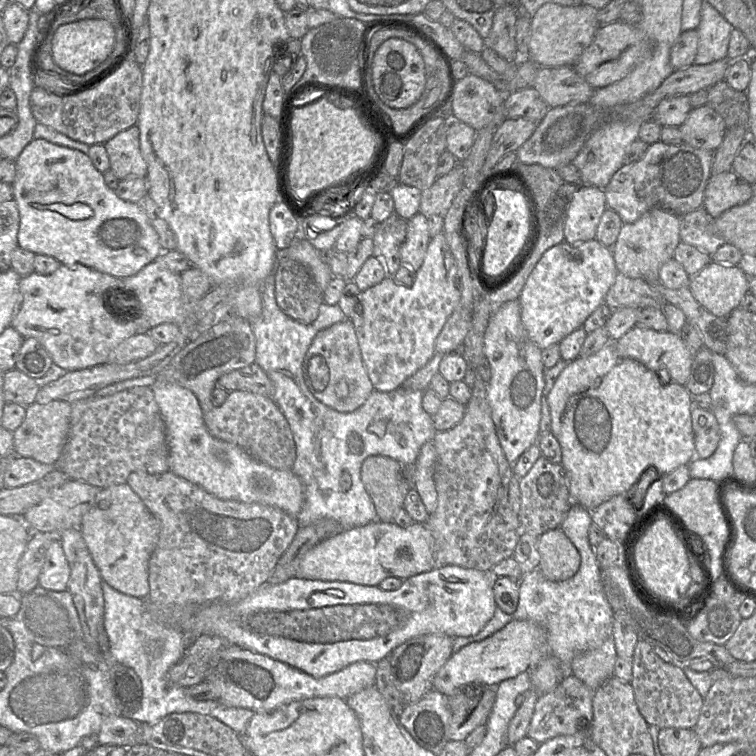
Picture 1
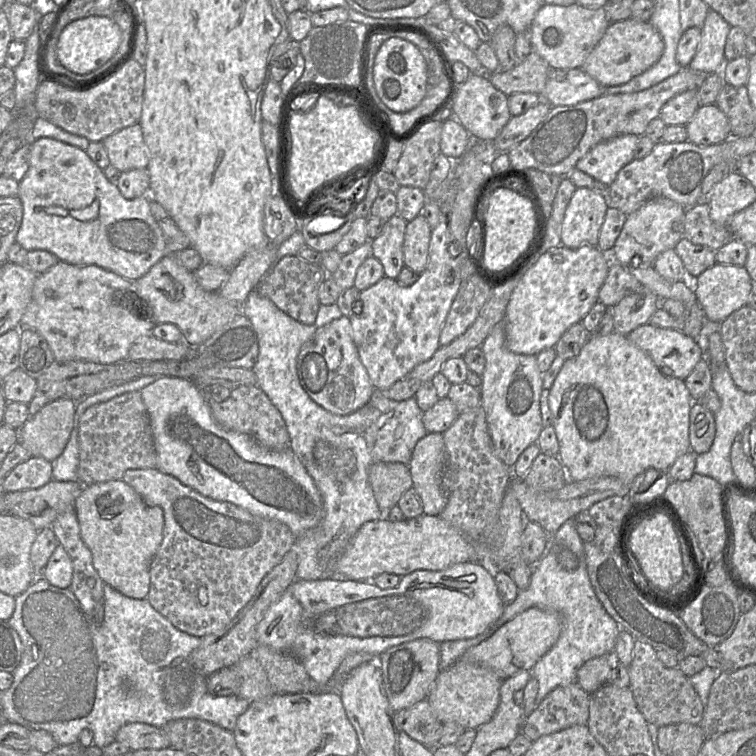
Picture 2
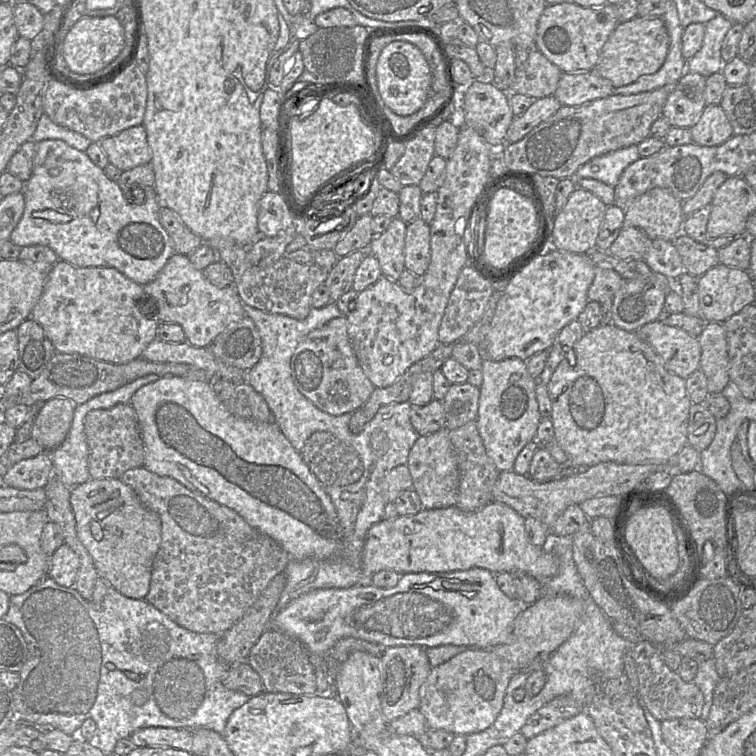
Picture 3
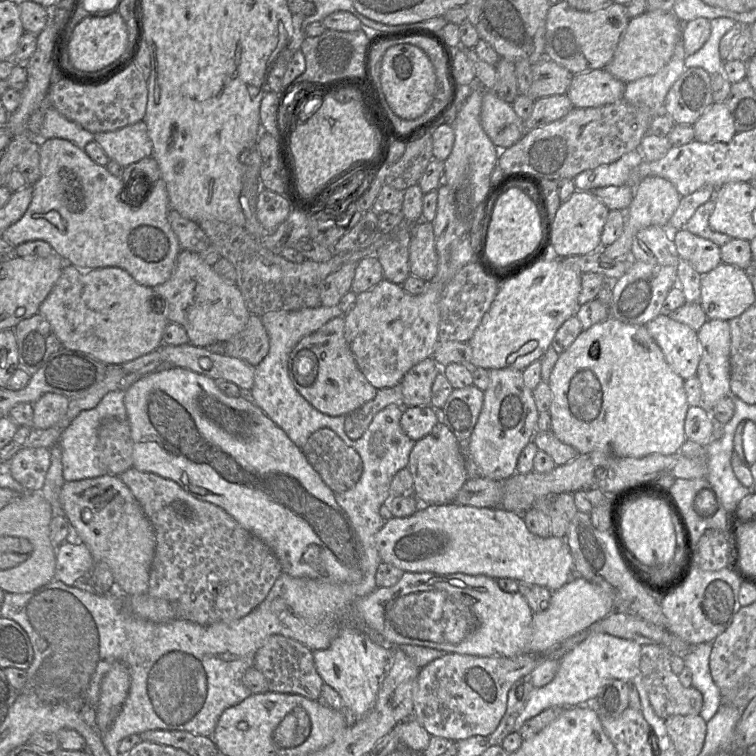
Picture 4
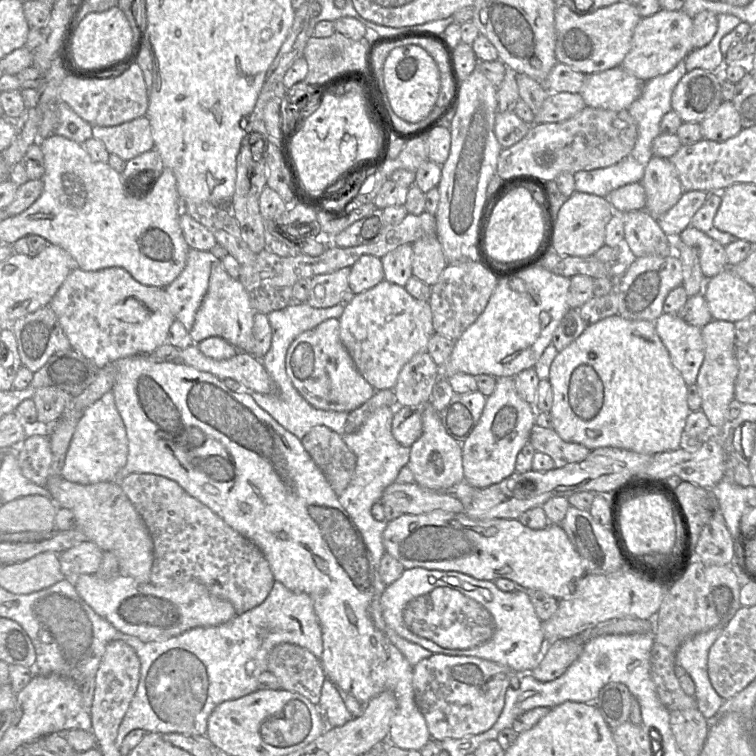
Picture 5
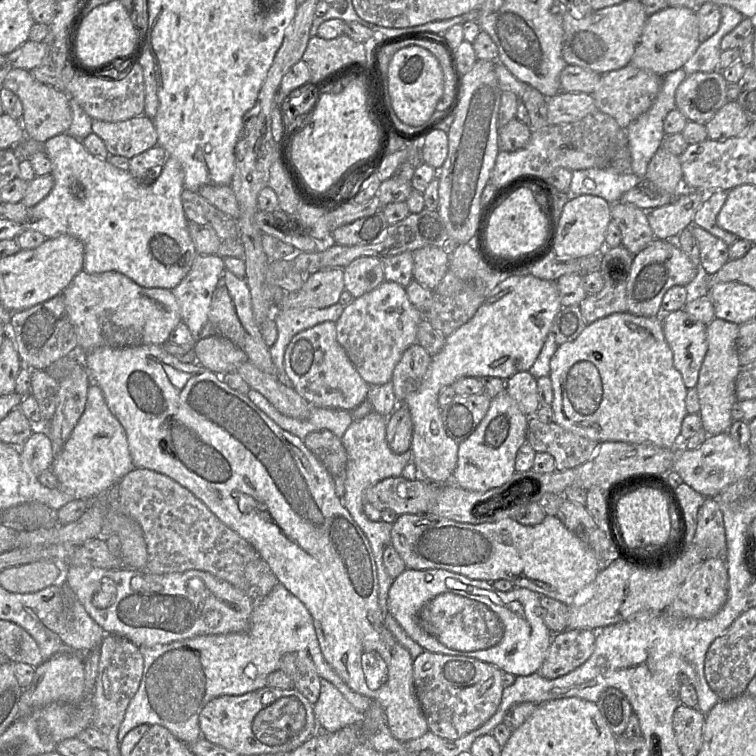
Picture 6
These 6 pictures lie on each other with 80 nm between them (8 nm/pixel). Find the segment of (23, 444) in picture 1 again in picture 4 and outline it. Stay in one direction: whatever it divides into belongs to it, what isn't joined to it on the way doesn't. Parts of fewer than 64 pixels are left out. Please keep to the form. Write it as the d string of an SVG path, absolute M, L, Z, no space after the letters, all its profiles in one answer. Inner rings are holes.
M46 393L33 403L32 429L48 429L55 426L66 414L70 399L62 394Z

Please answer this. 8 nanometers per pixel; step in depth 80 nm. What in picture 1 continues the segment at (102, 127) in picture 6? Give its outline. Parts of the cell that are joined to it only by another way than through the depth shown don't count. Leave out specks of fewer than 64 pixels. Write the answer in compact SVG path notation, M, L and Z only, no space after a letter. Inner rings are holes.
M137 125L119 132L104 145L109 156L110 169L119 180L127 177L146 178L147 165L141 154Z

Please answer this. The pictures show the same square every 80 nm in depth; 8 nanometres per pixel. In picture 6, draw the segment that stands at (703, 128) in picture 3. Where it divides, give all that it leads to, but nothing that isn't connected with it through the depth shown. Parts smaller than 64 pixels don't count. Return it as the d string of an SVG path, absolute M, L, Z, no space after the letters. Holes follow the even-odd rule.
M728 101L705 123L708 138L724 141L743 134L750 122L737 101Z

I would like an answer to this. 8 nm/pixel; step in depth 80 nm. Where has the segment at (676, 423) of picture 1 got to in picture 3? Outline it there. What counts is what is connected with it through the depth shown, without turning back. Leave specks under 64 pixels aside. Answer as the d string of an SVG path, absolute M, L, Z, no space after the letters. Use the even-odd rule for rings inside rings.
M614 324L600 325L592 331L585 333L575 343L573 349L576 354L575 366L570 365L568 358L563 358L547 385L552 405L551 420L554 427L554 439L566 453L570 467L584 469L602 462L616 462L619 464L672 463L679 451L688 444L687 428L692 402L686 390L685 379L670 372L654 348L640 339L635 332L623 330Z

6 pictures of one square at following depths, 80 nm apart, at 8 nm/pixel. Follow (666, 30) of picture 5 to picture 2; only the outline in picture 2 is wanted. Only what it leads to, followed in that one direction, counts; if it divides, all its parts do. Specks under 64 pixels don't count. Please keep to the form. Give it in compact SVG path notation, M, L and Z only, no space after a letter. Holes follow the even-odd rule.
M629 18L610 23L581 68L604 87L618 86L650 68L659 60L663 51L663 39L649 21Z

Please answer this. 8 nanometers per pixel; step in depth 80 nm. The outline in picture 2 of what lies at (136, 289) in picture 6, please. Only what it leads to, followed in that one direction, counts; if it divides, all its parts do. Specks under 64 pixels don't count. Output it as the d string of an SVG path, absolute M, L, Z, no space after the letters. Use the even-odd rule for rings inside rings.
M59 260L50 269L37 275L32 289L32 297L21 318L19 329L30 328L42 335L47 341L54 355L54 359L59 362L83 360L99 364L113 364L125 361L128 359L128 352L131 345L139 337L152 334L152 330L155 326L155 323L149 318L149 312L146 312L148 314L148 317L146 319L145 312L142 312L141 315L138 315L138 313L136 313L135 310L133 310L134 308L139 308L140 301L137 299L137 296L127 294L130 292L135 292L134 281L130 281L112 271L106 270L96 265L72 265Z

